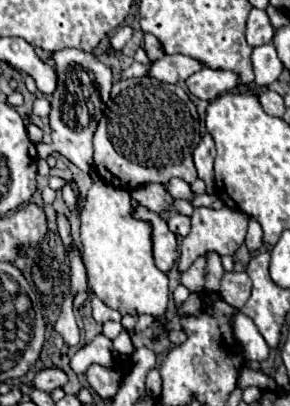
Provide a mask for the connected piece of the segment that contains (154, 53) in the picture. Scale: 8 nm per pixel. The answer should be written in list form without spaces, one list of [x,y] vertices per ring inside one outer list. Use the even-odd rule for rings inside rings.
[[[144,34],[144,48],[146,48],[146,54],[150,60],[158,60],[164,56],[164,50],[154,34]]]

